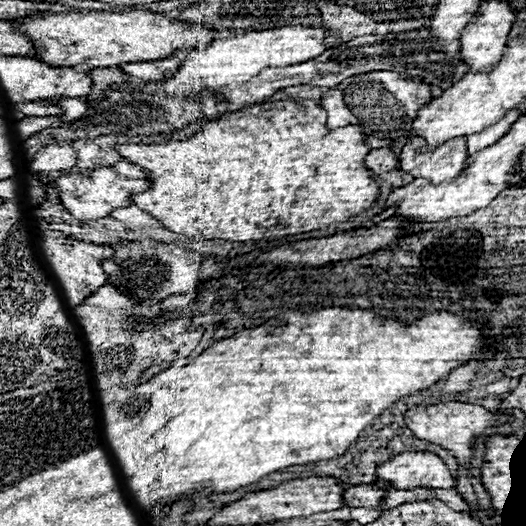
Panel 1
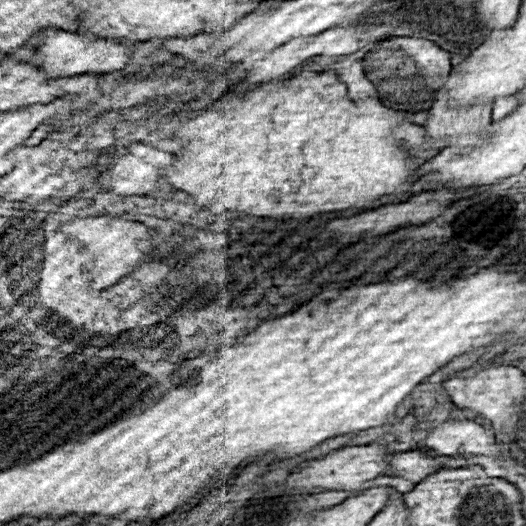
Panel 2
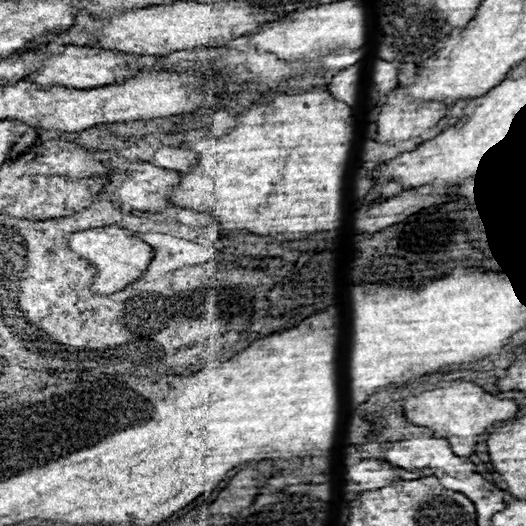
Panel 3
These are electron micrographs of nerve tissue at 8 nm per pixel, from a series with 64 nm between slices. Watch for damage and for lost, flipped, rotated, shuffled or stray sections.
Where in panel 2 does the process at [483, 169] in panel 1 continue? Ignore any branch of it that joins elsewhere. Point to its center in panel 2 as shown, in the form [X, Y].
[509, 145]

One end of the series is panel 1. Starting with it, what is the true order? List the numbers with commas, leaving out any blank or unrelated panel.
1, 2, 3

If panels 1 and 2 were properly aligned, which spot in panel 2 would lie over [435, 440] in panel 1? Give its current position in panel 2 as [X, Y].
[471, 405]

